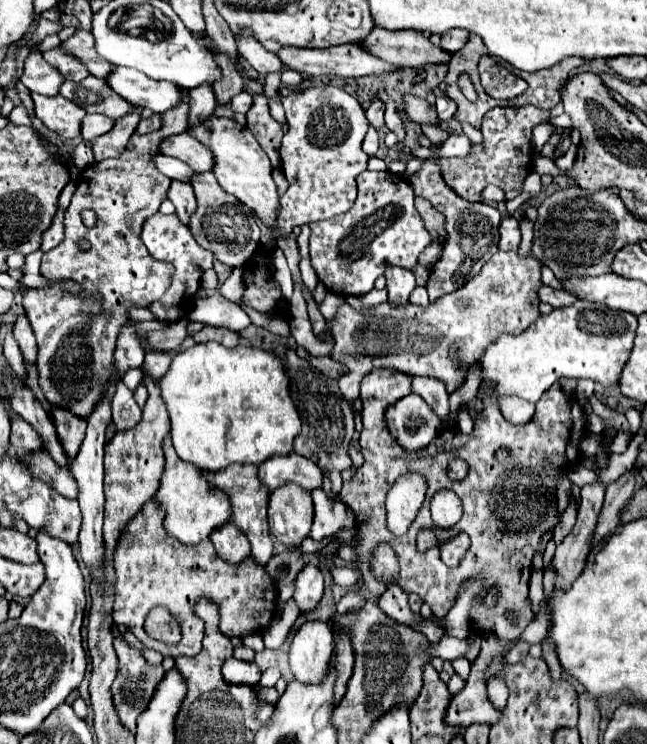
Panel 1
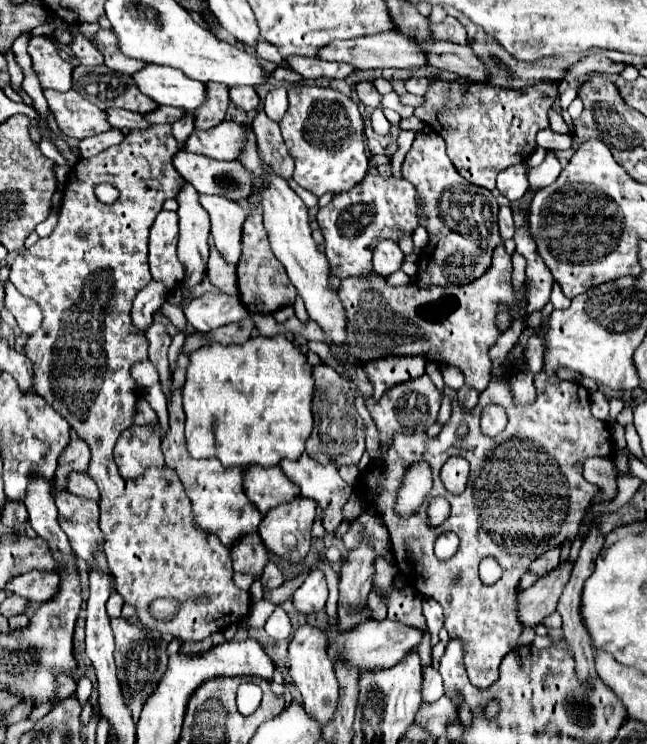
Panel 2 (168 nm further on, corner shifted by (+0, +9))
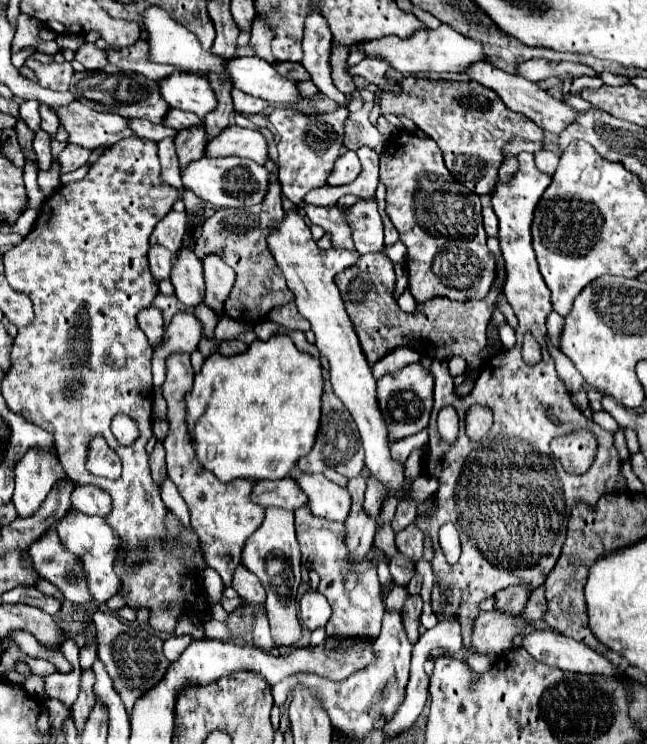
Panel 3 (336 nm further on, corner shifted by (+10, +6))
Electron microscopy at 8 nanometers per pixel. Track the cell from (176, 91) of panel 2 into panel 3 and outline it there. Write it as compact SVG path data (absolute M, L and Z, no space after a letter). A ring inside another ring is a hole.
M174 71L158 81L160 97L174 109L196 113L200 119L216 107L214 91L206 77Z

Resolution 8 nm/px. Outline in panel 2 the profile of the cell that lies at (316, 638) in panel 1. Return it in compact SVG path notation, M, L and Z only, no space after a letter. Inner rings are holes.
M310 624L300 626L294 632L294 638L288 646L288 654L290 654L290 664L292 664L290 676L300 690L302 706L306 714L310 714L312 720L318 720L320 728L324 728L334 718L336 706L338 706L338 680L334 676L334 664L330 662L326 654L326 632Z

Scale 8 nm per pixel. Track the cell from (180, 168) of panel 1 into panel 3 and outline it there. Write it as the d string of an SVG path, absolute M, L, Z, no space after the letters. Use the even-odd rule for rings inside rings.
M200 157L198 161L192 161L182 169L182 183L184 183L184 189L190 189L200 199L212 203L218 209L220 207L250 207L260 203L260 199L264 199L266 187L268 187L268 171L250 159Z

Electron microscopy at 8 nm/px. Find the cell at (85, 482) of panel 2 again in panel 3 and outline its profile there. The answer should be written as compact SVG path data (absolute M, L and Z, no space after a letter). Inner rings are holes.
M76 485L72 491L72 507L86 515L104 517L112 509L112 501L106 491L100 491L92 485Z

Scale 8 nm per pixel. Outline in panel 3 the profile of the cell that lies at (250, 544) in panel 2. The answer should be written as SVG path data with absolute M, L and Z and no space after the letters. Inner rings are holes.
M242 563L236 567L236 571L232 575L232 587L248 603L262 603L266 599L266 591L262 587L262 581L252 571L248 571Z

